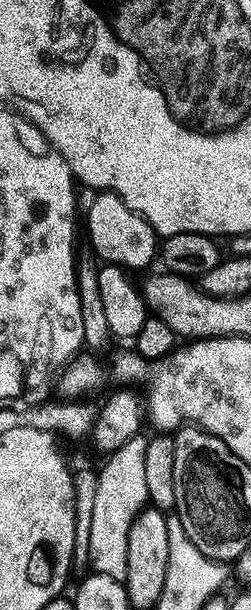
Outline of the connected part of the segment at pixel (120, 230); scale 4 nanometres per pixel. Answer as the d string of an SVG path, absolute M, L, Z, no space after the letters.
M100 192L95 195L88 210L88 238L90 249L101 263L123 266L129 272L144 270L158 258L158 235L156 229L142 216L138 216L116 194Z

